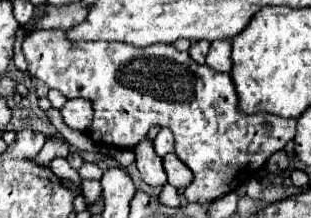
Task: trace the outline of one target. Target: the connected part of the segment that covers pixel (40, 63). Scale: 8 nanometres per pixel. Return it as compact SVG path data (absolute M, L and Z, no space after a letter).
M31 31L23 41L23 55L27 59L27 73L45 81L51 89L61 91L65 97L83 97L93 101L95 117L93 117L93 133L91 139L103 145L117 145L123 149L133 149L153 125L169 127L175 135L175 153L177 157L195 173L191 185L183 193L187 201L211 201L219 199L245 181L255 177L263 163L279 149L285 147L287 141L295 137L295 119L281 119L273 113L255 113L245 115L237 103L237 91L229 73L219 73L207 65L199 65L191 61L189 53L179 53L173 45L151 45L151 47L131 47L127 43L107 43L107 41L91 41L91 43L73 43L67 41L63 31Z

